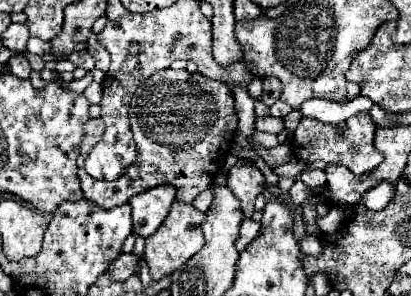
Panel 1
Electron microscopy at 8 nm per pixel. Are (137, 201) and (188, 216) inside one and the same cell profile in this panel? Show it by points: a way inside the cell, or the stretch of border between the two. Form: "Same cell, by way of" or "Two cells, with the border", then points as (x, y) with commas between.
Two cells, with the border (145, 240), (158, 230), (162, 221), (168, 216), (170, 207), (175, 200)

